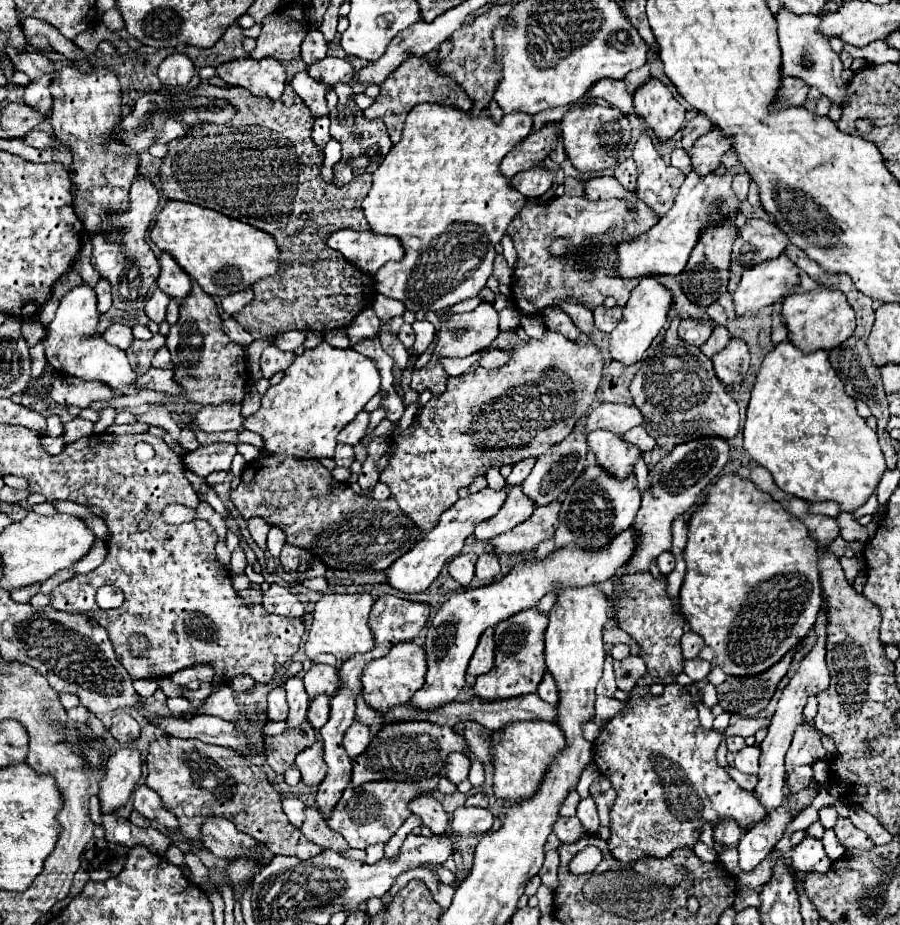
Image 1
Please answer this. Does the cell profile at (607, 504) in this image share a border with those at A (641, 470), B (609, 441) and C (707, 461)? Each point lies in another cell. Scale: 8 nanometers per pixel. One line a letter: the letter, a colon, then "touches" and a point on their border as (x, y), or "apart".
A: touches (636, 481)
B: touches (612, 475)
C: touches (637, 509)

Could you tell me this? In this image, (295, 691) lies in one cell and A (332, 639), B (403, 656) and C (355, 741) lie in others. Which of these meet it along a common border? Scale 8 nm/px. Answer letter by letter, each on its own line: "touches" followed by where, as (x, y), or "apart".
A: apart
B: apart
C: apart

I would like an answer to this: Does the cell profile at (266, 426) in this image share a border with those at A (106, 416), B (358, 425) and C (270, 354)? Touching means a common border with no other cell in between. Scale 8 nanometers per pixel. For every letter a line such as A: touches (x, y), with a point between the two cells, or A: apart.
A: apart
B: touches (347, 424)
C: touches (290, 364)

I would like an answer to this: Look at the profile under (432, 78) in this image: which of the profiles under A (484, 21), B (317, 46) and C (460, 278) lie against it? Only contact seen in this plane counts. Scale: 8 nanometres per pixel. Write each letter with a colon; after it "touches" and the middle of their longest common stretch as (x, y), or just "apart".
A: touches (457, 83)
B: apart
C: touches (427, 102)

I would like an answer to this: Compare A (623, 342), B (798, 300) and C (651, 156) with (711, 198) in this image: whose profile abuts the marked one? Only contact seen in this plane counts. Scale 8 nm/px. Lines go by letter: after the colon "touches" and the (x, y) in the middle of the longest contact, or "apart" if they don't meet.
A: touches (648, 276)
B: apart
C: touches (675, 196)

